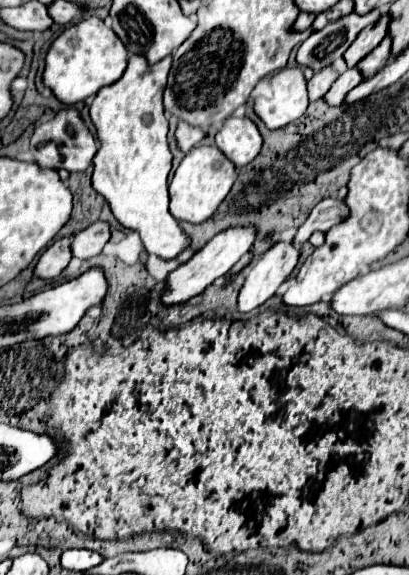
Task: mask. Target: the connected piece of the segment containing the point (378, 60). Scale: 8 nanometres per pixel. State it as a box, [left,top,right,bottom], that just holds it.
[359,36,391,78]

